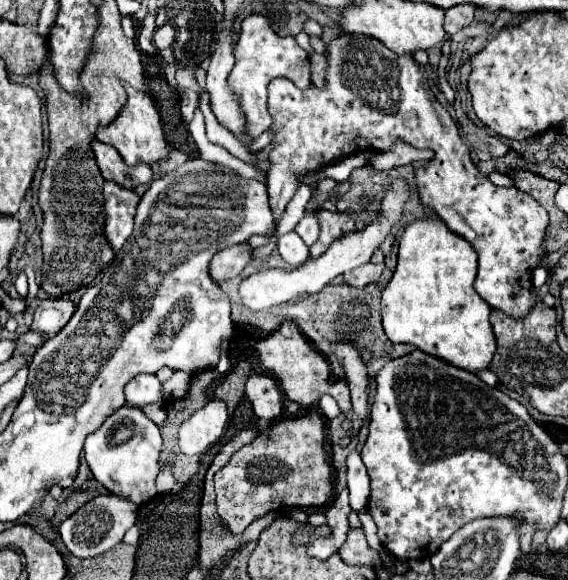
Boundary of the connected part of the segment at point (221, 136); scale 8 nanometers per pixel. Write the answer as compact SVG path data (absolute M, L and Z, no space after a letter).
M200 91L198 107L200 107L200 111L202 111L204 119L206 119L206 133L208 133L208 139L210 139L210 141L222 145L224 149L228 149L234 157L242 159L244 163L256 165L256 167L258 167L260 171L264 171L264 173L270 169L270 159L258 159L256 153L248 151L230 131L226 131L226 129L216 121L216 117L214 117L210 105L208 105L208 93L206 93L206 91Z

